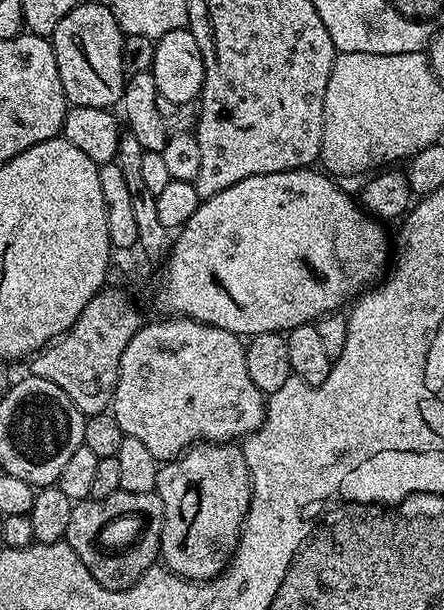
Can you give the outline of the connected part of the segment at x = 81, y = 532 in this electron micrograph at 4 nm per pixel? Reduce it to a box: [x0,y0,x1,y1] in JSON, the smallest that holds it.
[65,490,164,590]

